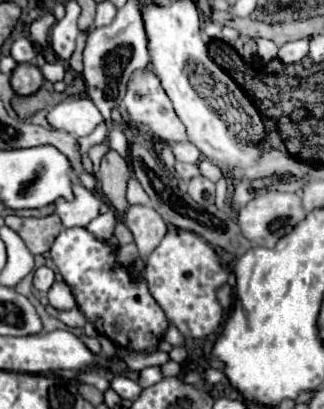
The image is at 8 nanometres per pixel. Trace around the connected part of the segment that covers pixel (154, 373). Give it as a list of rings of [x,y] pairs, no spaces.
[[[156,365],[156,367],[146,367],[146,369],[142,369],[140,373],[138,373],[138,383],[142,385],[142,387],[150,387],[150,385],[154,385],[154,383],[158,383],[164,375],[162,375],[162,371],[160,371],[160,367]]]

